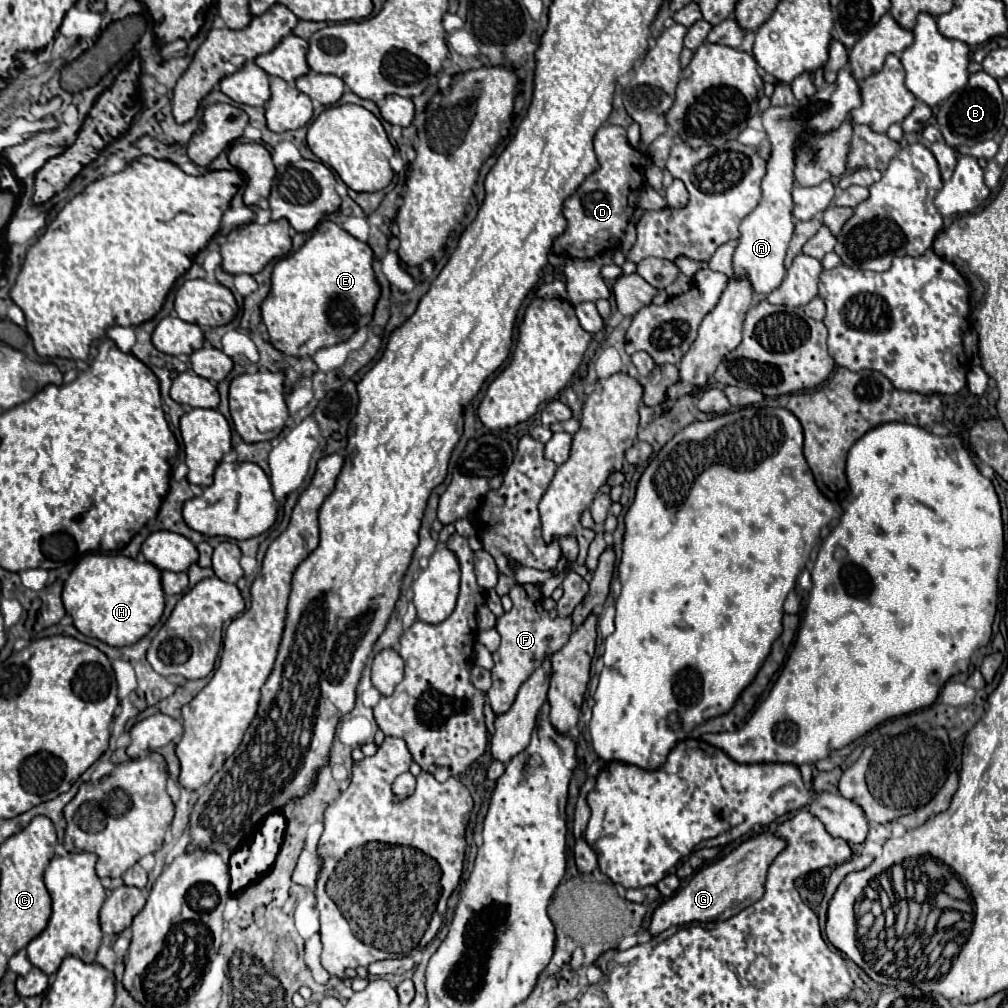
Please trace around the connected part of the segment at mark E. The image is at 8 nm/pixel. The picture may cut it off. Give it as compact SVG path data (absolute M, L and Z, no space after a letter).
M322 221L312 237L288 257L282 257L272 271L272 289L262 303L262 321L270 333L270 343L286 355L312 357L318 349L350 339L358 327L368 325L374 315L376 301L380 299L380 285L372 269L374 253L368 243L348 235L334 221Z

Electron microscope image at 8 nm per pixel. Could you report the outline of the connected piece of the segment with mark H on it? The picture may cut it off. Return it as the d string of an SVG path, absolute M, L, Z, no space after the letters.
M86 553L64 583L62 601L66 613L72 615L76 629L88 637L96 637L112 647L132 645L142 639L162 617L164 591L160 583L160 573L162 571L152 563L138 563L136 559L124 557L119 553Z

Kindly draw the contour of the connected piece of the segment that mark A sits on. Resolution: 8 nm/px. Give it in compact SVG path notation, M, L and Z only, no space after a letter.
M850 67L838 73L838 81L816 91L816 95L796 101L792 107L768 107L762 113L762 125L772 141L772 157L768 159L768 171L762 179L762 199L758 207L740 223L740 239L734 251L734 273L738 279L748 277L754 293L768 295L780 287L786 269L784 257L788 243L794 233L792 219L792 183L794 183L794 145L804 135L806 129L812 131L832 131L842 125L848 113L860 107L860 81L852 75Z

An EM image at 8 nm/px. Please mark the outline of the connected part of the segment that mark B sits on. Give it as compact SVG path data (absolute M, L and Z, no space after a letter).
M978 71L978 73L970 75L970 81L962 89L962 93L956 91L944 103L940 103L940 107L936 111L936 121L938 121L940 131L948 145L952 145L952 147L976 145L980 141L992 139L998 133L998 129L1002 127L1004 109L1006 109L1006 101L1000 95L1000 87L998 87L996 79L984 71Z

